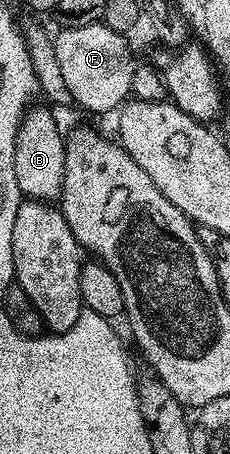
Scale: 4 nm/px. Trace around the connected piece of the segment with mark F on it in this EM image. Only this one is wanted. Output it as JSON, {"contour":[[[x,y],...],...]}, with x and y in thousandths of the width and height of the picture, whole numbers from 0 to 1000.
{"contour":[[[457,51],[252,64],[235,117],[313,222],[361,240],[439,251],[504,244],[570,205],[583,156],[604,139],[539,73],[483,66]]]}

